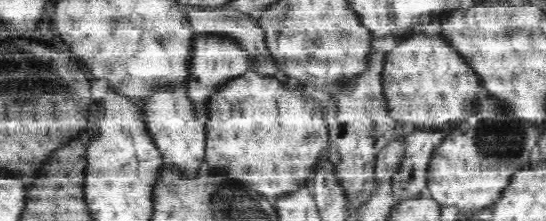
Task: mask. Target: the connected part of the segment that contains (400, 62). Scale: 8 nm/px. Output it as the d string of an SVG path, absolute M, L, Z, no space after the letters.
M414 33L405 38L407 40L398 42L384 60L382 77L390 115L410 128L425 126L430 131L467 118L475 95L482 88L478 72L447 42L447 36Z

